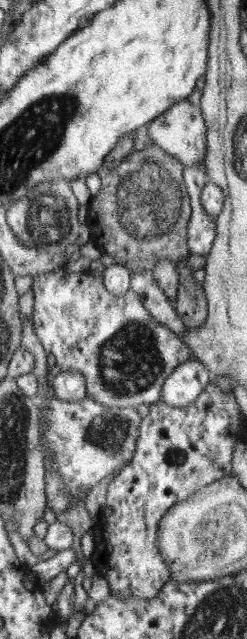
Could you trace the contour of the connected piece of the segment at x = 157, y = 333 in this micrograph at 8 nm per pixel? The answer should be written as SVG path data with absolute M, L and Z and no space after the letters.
M64 268L48 272L48 274L39 274L33 276L33 282L30 289L34 296L34 311L31 314L34 331L41 341L41 346L56 358L56 363L61 367L61 371L79 371L85 375L87 395L94 398L102 405L115 408L136 408L139 404L153 404L160 399L163 383L165 379L185 361L192 358L191 349L188 344L181 340L172 330L169 330L164 324L156 321L148 310L143 306L143 301L129 290L127 293L120 295L111 294L103 282L102 276L95 276L90 269L79 272L78 274L68 273Z

